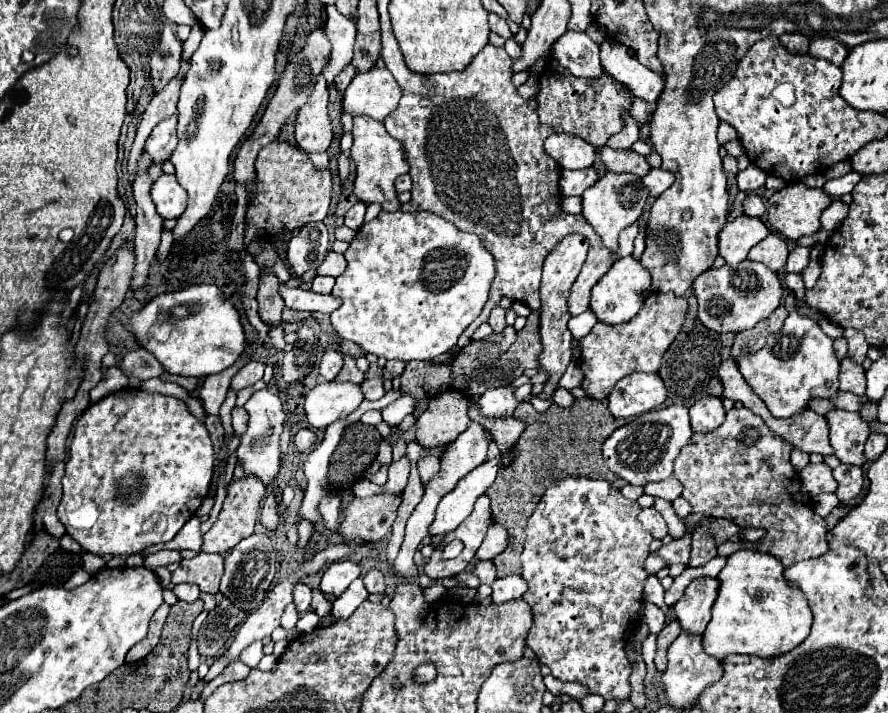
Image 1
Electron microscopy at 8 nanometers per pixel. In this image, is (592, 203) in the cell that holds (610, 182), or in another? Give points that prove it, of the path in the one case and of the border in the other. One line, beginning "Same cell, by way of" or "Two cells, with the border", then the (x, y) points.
Same cell, by way of (603, 198)

